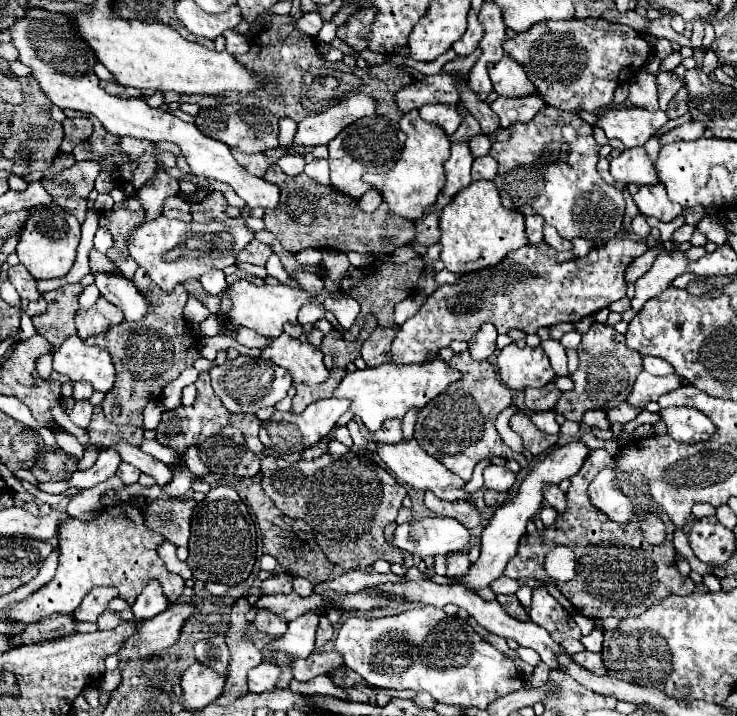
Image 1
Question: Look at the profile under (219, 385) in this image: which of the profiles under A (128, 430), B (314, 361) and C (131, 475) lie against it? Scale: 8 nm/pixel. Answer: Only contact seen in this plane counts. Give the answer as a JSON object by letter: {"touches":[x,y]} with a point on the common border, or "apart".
{"A":"apart","B":{"touches":[280,366]},"C":"apart"}

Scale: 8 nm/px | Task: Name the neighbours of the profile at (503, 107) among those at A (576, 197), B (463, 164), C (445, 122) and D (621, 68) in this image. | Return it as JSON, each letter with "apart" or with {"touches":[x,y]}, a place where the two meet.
{"A":{"touches":[529,120]},"B":"apart","C":"apart","D":{"touches":[542,96]}}

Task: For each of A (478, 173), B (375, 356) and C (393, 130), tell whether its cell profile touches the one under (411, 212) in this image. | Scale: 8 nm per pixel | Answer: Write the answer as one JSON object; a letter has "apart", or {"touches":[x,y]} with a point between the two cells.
{"A":"apart","B":"apart","C":{"touches":[395,162]}}

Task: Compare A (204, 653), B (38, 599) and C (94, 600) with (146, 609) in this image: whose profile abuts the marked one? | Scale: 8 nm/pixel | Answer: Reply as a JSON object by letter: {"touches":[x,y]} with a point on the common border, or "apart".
{"A":"apart","B":{"touches":[161,587]},"C":"apart"}

